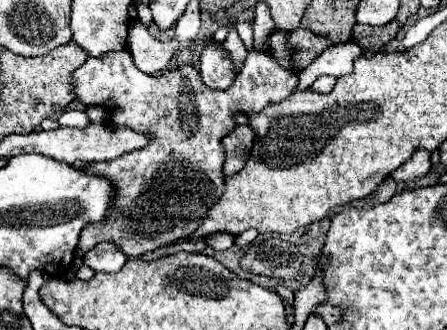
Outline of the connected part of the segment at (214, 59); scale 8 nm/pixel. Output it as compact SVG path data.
M207 37L205 49L199 59L199 73L203 77L203 83L211 89L227 89L231 87L233 77L237 77L235 63L219 45L221 43L217 43L213 37Z

